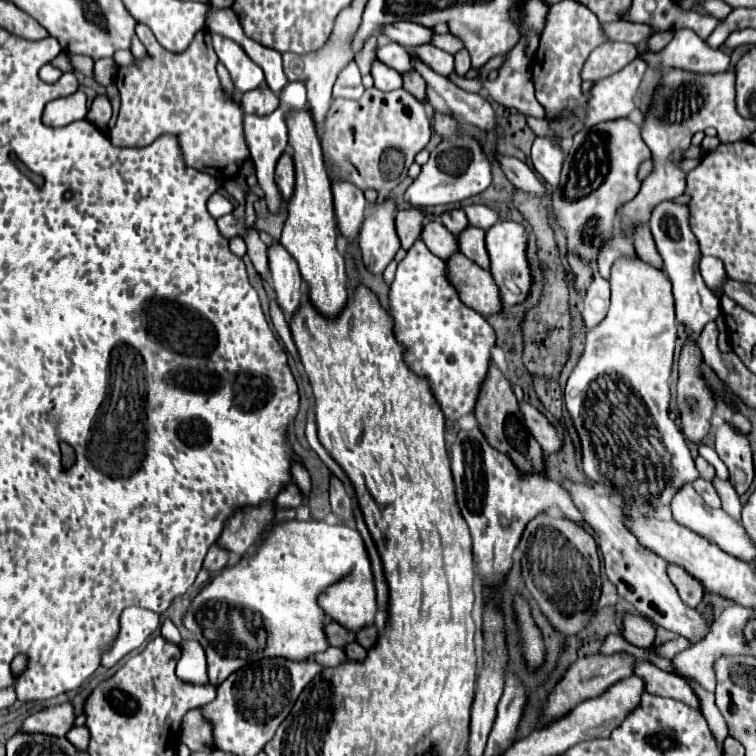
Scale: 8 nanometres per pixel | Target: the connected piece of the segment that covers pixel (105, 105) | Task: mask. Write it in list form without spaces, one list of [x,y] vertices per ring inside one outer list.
[[[97,95],[91,103],[91,109],[87,113],[87,121],[95,123],[97,127],[107,129],[107,123],[111,119],[111,103],[107,99],[107,95]]]

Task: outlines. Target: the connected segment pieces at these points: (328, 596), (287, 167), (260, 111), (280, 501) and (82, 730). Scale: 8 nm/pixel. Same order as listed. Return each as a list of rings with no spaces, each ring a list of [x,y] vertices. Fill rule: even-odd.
[[[273,521],[257,549],[249,555],[243,555],[235,565],[225,567],[219,575],[211,577],[203,591],[193,597],[191,607],[185,611],[181,619],[185,629],[191,631],[205,649],[209,683],[223,683],[231,673],[255,659],[285,657],[293,661],[303,661],[319,651],[325,651],[329,647],[323,633],[325,615],[353,633],[372,625],[377,612],[377,602],[370,565],[363,539],[357,533],[357,529],[349,529],[347,525],[329,525],[325,521]]]
[[[283,153],[277,161],[277,169],[275,169],[275,181],[283,193],[283,199],[289,201],[293,195],[293,187],[295,187],[295,167],[293,167],[293,159],[289,153]]]
[[[257,87],[253,91],[247,91],[241,95],[241,105],[245,113],[251,115],[269,115],[271,111],[275,111],[275,107],[279,107],[279,97],[267,87]]]
[[[291,483],[291,487],[283,487],[283,491],[279,491],[279,495],[275,497],[275,505],[277,507],[301,507],[305,505],[305,497],[299,491],[299,487]]]
[[[83,725],[83,727],[73,727],[73,729],[69,731],[67,739],[69,739],[69,743],[71,743],[73,747],[77,747],[79,751],[85,751],[87,745],[89,745],[89,731],[87,731],[85,725]]]

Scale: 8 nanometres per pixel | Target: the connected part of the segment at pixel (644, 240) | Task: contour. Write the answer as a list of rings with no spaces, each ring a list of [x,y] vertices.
[[[639,225],[639,227],[633,231],[633,243],[635,243],[635,251],[637,251],[637,255],[643,257],[645,263],[663,269],[661,255],[659,255],[657,249],[655,249],[653,235],[651,235],[651,231],[649,231],[647,225]]]

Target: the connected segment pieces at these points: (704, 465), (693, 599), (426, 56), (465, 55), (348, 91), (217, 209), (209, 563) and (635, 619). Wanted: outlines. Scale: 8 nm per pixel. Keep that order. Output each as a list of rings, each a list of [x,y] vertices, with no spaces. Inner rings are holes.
[[[697,457],[697,459],[695,459],[695,465],[697,465],[697,469],[699,469],[699,473],[701,473],[701,477],[703,477],[705,481],[711,481],[711,479],[715,477],[713,465],[709,465],[703,457]]]
[[[669,563],[667,577],[675,585],[675,589],[677,589],[683,603],[687,603],[689,607],[697,607],[701,603],[703,585],[693,575],[687,575],[687,571],[683,571],[683,567],[675,567],[673,563]]]
[[[429,43],[427,47],[415,47],[411,51],[415,51],[415,55],[419,55],[419,59],[423,59],[423,63],[427,63],[427,67],[431,67],[435,73],[441,73],[441,75],[453,73],[453,57],[449,53]]]
[[[463,48],[454,55],[455,72],[464,76],[471,68],[469,52]]]
[[[349,63],[335,81],[335,97],[347,97],[347,99],[359,99],[365,91],[361,83],[361,73],[355,63]]]
[[[213,193],[213,195],[209,197],[209,201],[207,201],[207,209],[209,209],[209,213],[217,219],[217,217],[221,217],[221,215],[225,215],[225,213],[231,213],[231,211],[233,211],[233,205],[231,205],[231,201],[229,201],[227,197],[223,197],[221,193]]]
[[[215,543],[215,545],[211,545],[209,551],[207,551],[207,557],[205,557],[203,567],[209,569],[211,573],[217,573],[217,571],[221,571],[221,569],[227,565],[227,561],[229,561],[229,553],[227,553],[221,545]]]
[[[625,614],[623,616],[623,636],[637,647],[651,647],[655,641],[655,625],[649,619],[639,618],[638,615]]]

